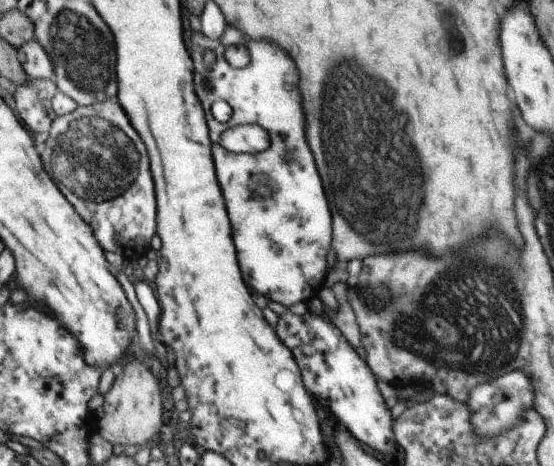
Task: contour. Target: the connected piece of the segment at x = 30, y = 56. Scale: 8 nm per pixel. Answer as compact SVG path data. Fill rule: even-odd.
M36 39L24 44L18 50L18 54L19 60L22 62L22 68L26 70L26 74L31 79L56 80L54 62Z

